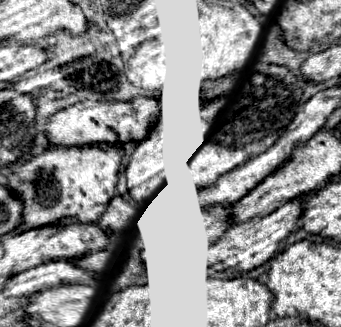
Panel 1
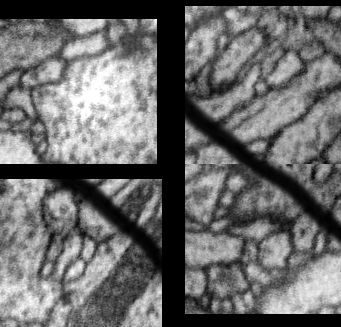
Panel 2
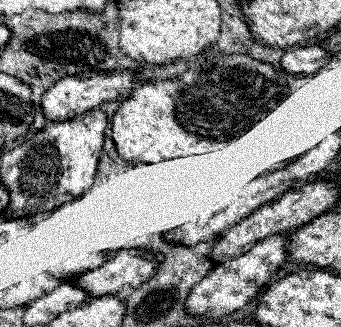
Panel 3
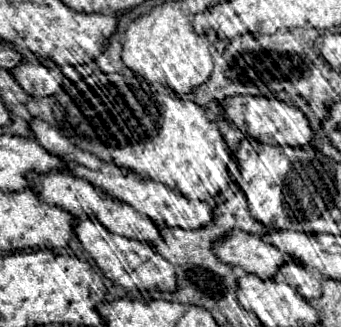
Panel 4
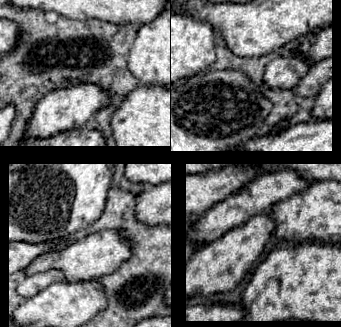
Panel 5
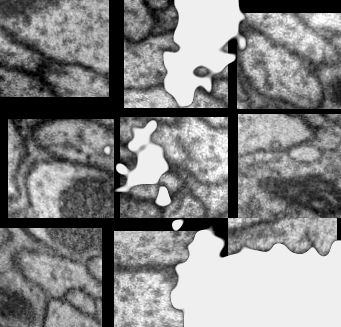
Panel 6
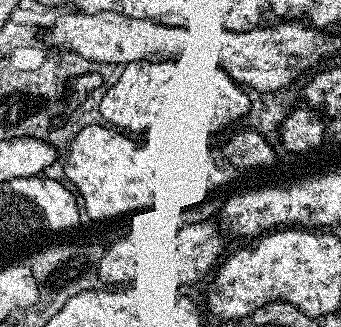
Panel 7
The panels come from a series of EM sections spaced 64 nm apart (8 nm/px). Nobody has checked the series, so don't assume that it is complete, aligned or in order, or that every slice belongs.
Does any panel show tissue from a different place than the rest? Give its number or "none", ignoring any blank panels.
2

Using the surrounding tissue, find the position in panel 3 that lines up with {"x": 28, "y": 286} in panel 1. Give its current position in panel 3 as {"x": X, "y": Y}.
{"x": 52, "y": 310}

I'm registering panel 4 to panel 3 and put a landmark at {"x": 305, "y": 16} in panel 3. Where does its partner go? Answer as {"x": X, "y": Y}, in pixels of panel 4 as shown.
{"x": 27, "y": 26}

